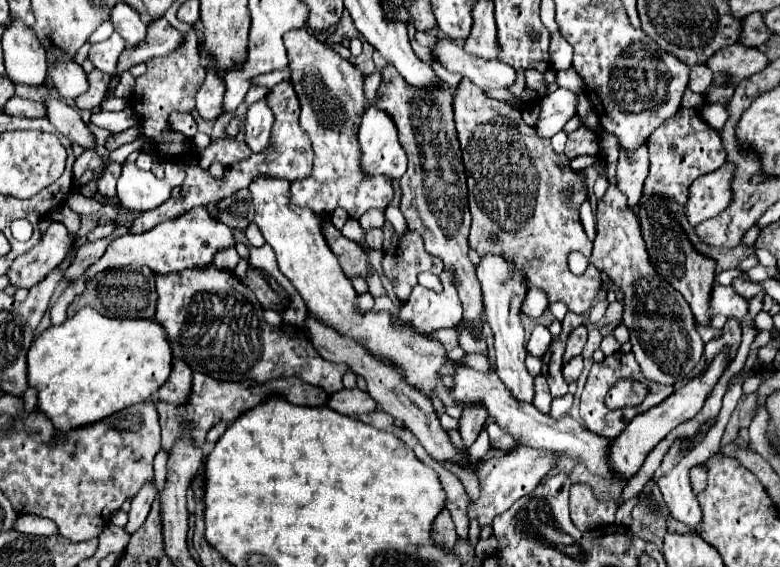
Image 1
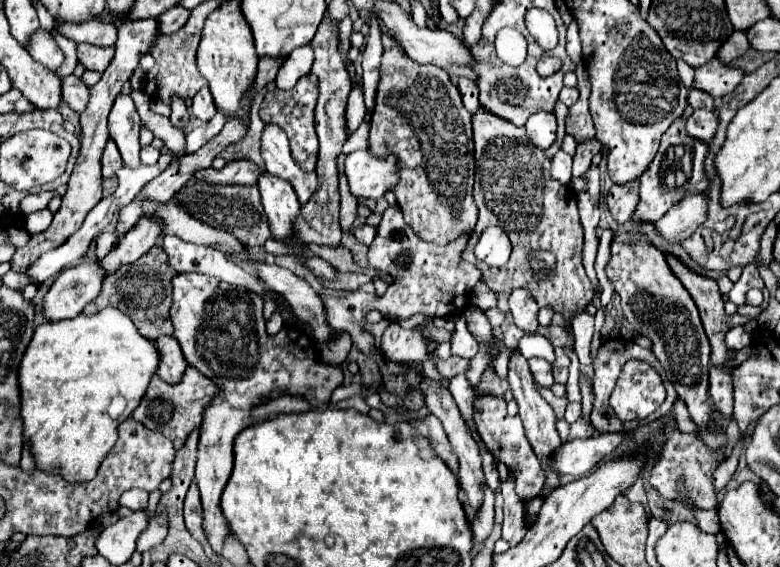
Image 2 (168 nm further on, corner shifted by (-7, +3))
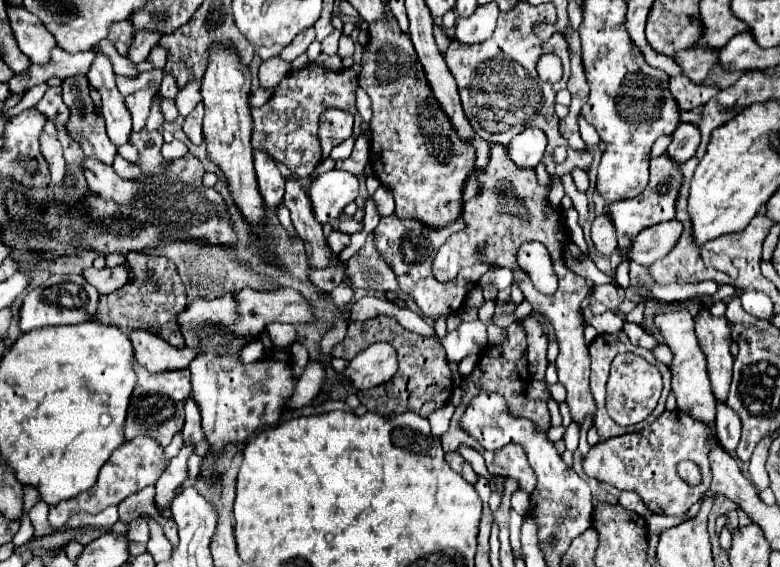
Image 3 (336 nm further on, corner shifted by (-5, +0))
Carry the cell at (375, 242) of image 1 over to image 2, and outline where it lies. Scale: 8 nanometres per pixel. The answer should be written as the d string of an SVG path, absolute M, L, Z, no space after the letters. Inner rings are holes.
M357 226L357 228L353 228L353 236L359 240L359 242L363 242L363 244L371 244L373 242L373 238L377 236L377 228L375 226Z

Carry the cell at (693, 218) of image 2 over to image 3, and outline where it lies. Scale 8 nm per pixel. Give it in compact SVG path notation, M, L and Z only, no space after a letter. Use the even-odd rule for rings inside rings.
M675 219L659 223L655 227L647 227L633 239L633 245L625 253L621 249L617 249L617 253L627 255L639 265L651 265L653 261L669 253L669 249L677 243L681 235L681 229L681 223Z

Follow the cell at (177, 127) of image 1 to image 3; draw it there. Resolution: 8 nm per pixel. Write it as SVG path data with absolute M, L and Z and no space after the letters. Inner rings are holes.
M165 73L163 75L163 81L161 81L161 89L159 93L165 97L165 99L173 99L177 95L179 87L177 87L177 79L171 75L171 73Z

